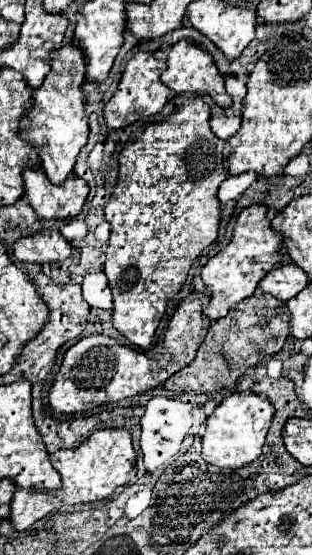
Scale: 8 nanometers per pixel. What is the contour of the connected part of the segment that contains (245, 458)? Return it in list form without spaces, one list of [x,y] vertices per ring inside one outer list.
[[[233,394],[225,398],[215,412],[207,418],[207,428],[203,434],[203,450],[201,456],[207,464],[215,464],[219,468],[241,468],[261,456],[261,448],[265,444],[265,436],[269,432],[273,420],[273,404],[259,394]]]

